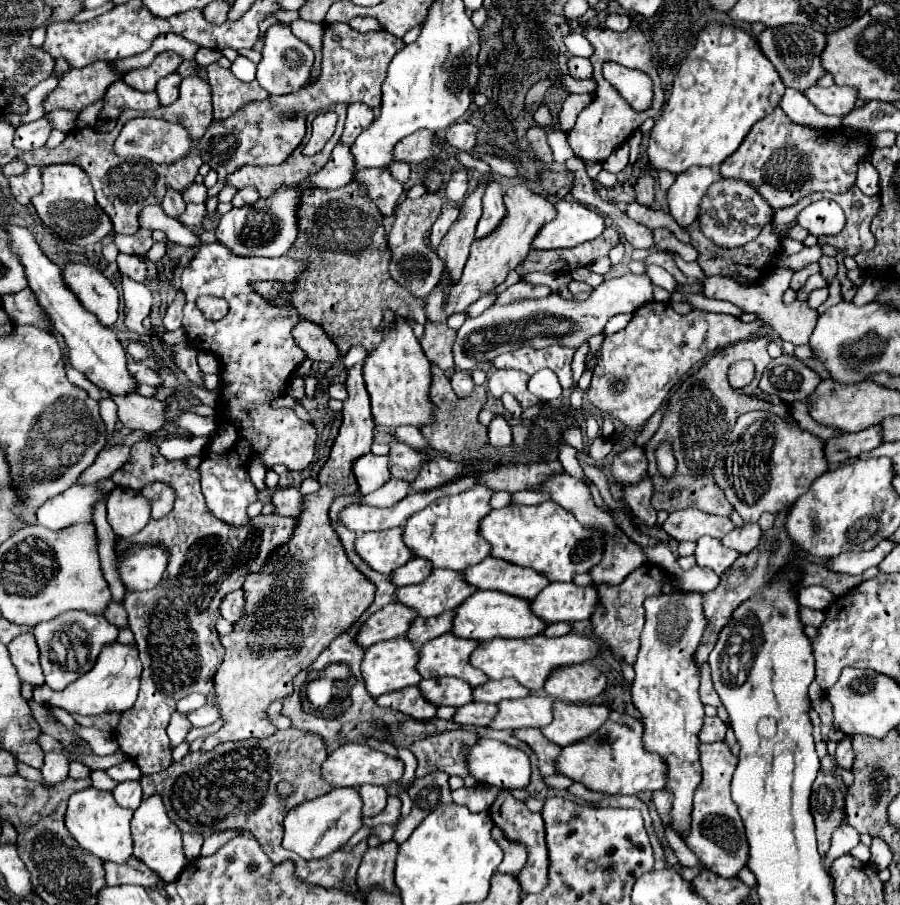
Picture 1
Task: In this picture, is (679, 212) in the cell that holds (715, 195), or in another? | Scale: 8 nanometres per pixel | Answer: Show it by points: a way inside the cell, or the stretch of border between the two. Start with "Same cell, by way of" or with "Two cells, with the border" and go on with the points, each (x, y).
Two cells, with the border (697, 221), (697, 209), (699, 208), (701, 197), (704, 197), (708, 186), (721, 180), (721, 177)

